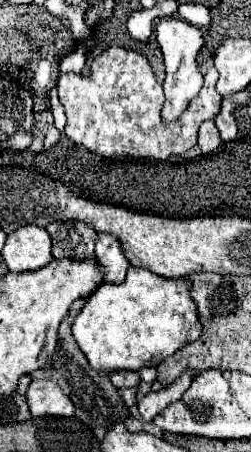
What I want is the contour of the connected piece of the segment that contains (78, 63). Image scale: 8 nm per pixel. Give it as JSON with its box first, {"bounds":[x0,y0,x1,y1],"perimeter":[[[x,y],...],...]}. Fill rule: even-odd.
{"bounds":[60,41,88,73],"perimeter":[[[88,41],[82,45],[82,49],[78,49],[74,55],[70,55],[68,59],[64,59],[64,61],[60,63],[60,71],[62,71],[62,73],[80,73],[80,71],[84,69],[86,51],[88,51]]]}

